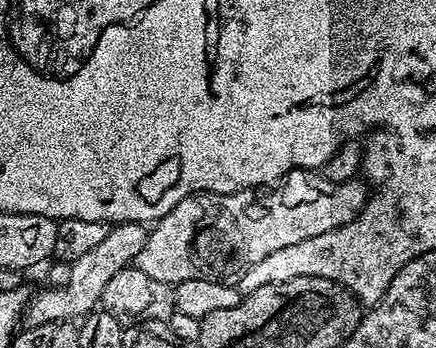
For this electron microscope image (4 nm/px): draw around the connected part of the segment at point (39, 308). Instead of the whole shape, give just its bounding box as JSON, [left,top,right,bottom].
[24,222,149,326]

